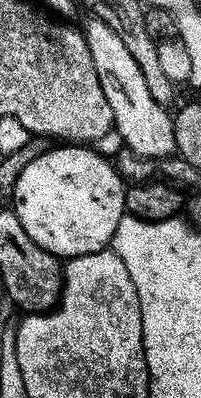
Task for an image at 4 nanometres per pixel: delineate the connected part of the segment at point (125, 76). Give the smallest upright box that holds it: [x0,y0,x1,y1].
[84,18,175,161]

